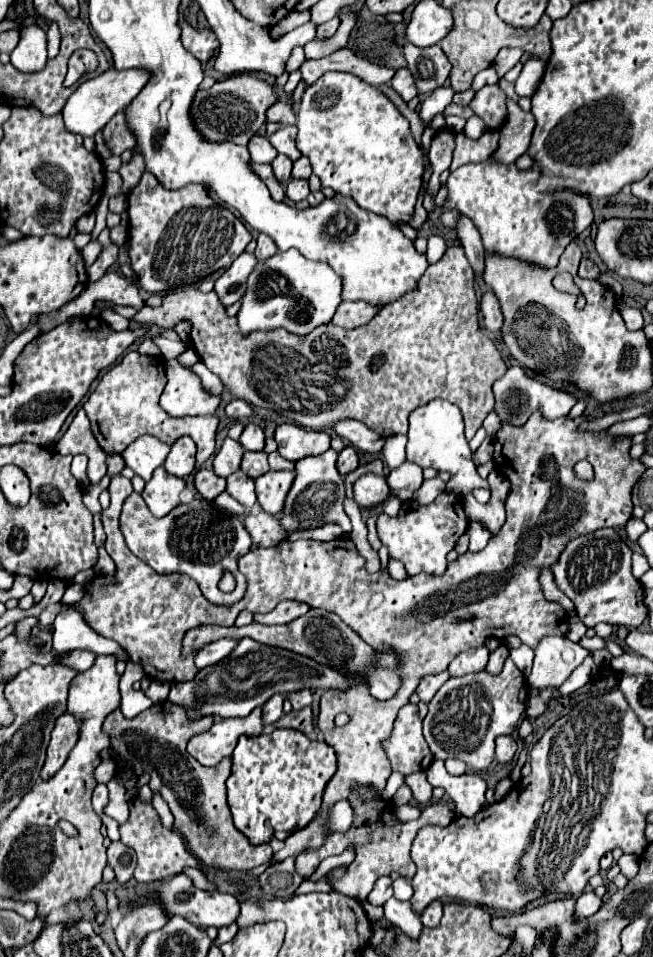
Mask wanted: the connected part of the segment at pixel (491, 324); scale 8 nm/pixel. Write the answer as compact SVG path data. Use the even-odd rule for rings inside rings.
M488 290L484 296L482 296L482 302L480 302L480 310L482 310L482 316L484 316L484 326L490 330L490 332L498 332L504 324L504 316L502 316L502 308L500 308L500 302L496 298L496 294L492 290Z

